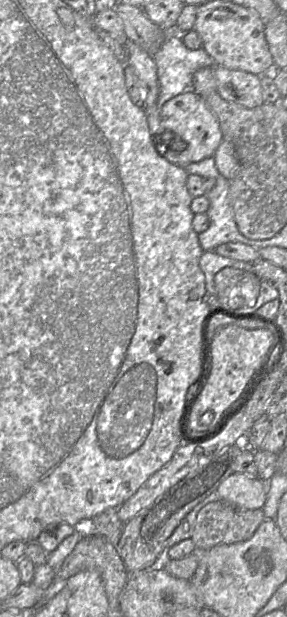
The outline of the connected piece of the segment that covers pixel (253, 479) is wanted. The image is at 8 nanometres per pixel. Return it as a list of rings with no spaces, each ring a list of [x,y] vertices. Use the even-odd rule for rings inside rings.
[[[233,473],[220,484],[217,494],[241,509],[262,509],[267,500],[267,483],[258,476]]]

